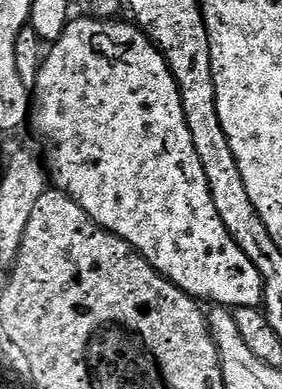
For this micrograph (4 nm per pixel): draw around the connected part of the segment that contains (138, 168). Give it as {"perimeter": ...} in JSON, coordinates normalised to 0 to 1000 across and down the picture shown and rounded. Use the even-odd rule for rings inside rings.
{"perimeter":[[[291,46],[294,51],[255,49],[238,64],[238,75],[216,87],[216,98],[202,98],[177,116],[174,131],[152,147],[152,167],[131,190],[131,221],[117,229],[117,254],[103,280],[103,329],[113,329],[131,347],[152,360],[181,368],[181,422],[174,411],[174,452],[188,465],[191,481],[206,491],[223,494],[234,504],[255,504],[280,522],[287,540],[301,540],[316,550],[316,560],[330,560],[330,571],[344,571],[376,596],[397,596],[404,607],[422,607],[443,622],[457,622],[457,632],[472,632],[489,643],[528,674],[528,684],[543,684],[543,694],[557,694],[599,725],[613,725],[613,735],[628,735],[660,761],[681,761],[688,771],[730,776],[738,784],[773,787],[784,792],[918,792],[933,779],[933,717],[911,694],[911,684],[897,684],[897,674],[883,674],[883,663],[855,643],[855,632],[840,632],[840,622],[826,622],[826,612],[812,602],[812,591],[798,591],[798,571],[784,571],[784,560],[770,560],[770,530],[755,530],[755,509],[741,499],[741,468],[727,468],[727,437],[713,437],[713,406],[699,406],[699,386],[684,386],[684,355],[670,355],[670,324],[656,324],[656,283],[642,283],[642,242],[628,231],[628,211],[613,201],[613,190],[592,167],[592,152],[582,149],[553,126],[546,113],[504,72],[475,57],[447,62],[436,46],[397,46],[390,51],[340,51],[333,46]]]}

